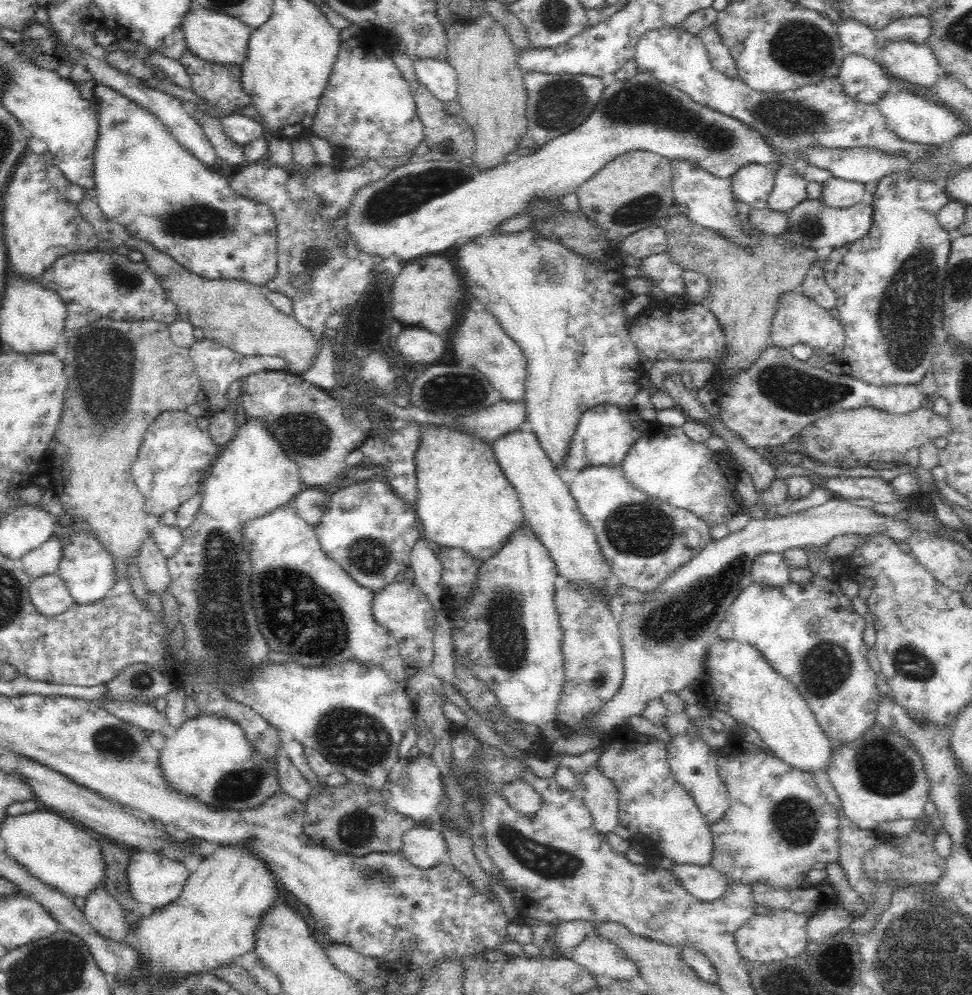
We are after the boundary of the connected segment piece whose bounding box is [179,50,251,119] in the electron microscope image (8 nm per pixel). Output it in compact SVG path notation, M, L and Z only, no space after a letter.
M189 50L180 55L179 63L186 69L191 80L191 91L202 98L200 104L196 104L196 110L213 116L222 118L232 115L237 108L251 104L251 99L244 94L241 87L241 69L236 65L220 65L220 63L208 63L193 55Z

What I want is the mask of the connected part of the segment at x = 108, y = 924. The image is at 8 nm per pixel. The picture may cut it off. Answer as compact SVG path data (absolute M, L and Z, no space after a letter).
M102 885L85 898L83 911L90 926L106 939L123 941L129 933L121 904Z

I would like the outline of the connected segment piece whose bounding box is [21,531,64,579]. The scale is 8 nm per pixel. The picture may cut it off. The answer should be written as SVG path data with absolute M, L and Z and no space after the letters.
M56 531L44 544L22 556L22 568L31 579L56 573L58 562L62 556L64 541L60 539L61 533Z

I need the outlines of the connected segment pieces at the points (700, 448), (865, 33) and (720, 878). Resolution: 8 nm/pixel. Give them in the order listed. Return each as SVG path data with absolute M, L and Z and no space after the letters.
M653 423L642 428L641 436L632 444L621 465L626 481L638 490L693 512L712 526L727 523L734 513L742 510L737 494L732 494L732 488L726 486L726 474L721 469L724 462L722 453L714 453L706 444L690 440L682 427Z
M842 18L842 20L836 24L836 30L838 31L845 56L848 56L848 54L861 54L877 62L876 32L869 26L852 18Z
M675 864L670 872L674 873L682 887L694 898L704 902L719 899L727 889L729 880L712 865L699 867L690 864Z

